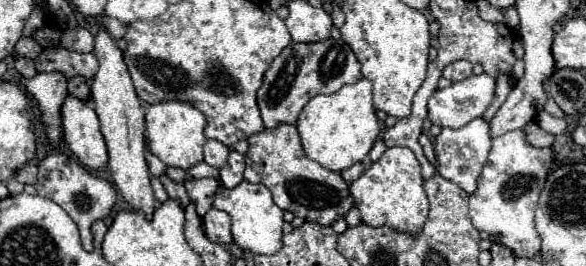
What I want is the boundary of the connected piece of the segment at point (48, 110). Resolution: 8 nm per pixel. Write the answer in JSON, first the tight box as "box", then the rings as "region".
{"box":[20,73,68,147],"region":[[[38,73],[36,79],[20,79],[20,83],[38,103],[38,109],[42,113],[44,133],[46,141],[52,147],[58,147],[64,133],[62,133],[62,103],[68,97],[66,91],[66,77],[62,73]]]}

